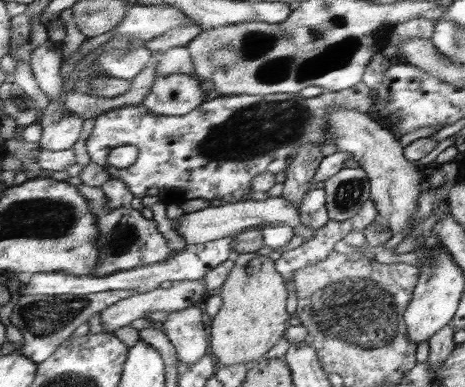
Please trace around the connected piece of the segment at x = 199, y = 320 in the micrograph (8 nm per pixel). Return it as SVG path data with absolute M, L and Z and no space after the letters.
M199 307L168 313L163 332L177 351L178 361L193 365L209 353L209 335L205 311Z

